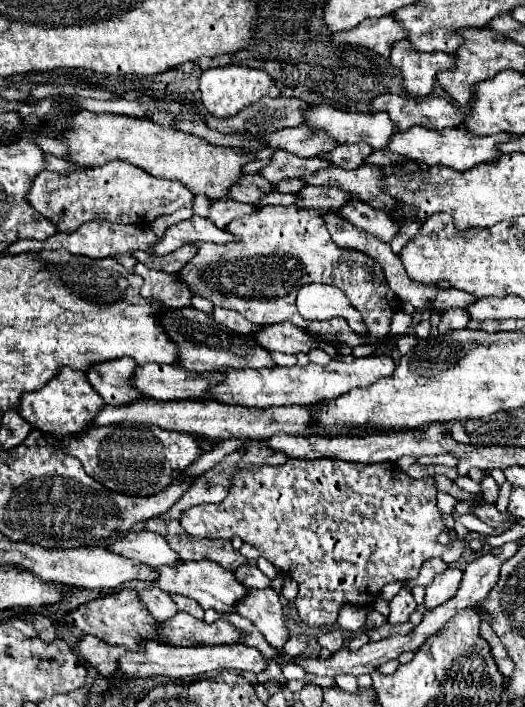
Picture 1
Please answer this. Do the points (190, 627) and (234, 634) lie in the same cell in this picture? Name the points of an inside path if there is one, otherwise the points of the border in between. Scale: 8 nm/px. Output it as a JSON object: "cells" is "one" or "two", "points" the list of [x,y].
{"cells":"one","points":[[220,638]]}

